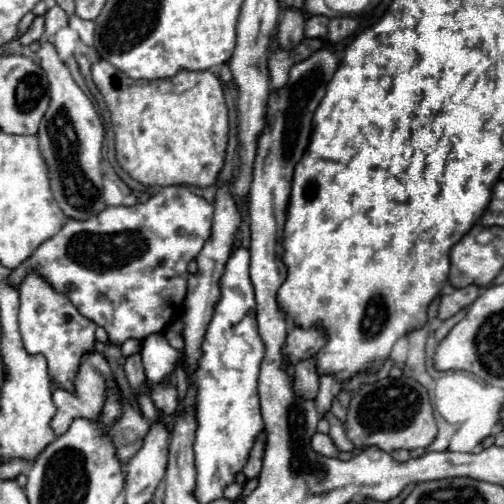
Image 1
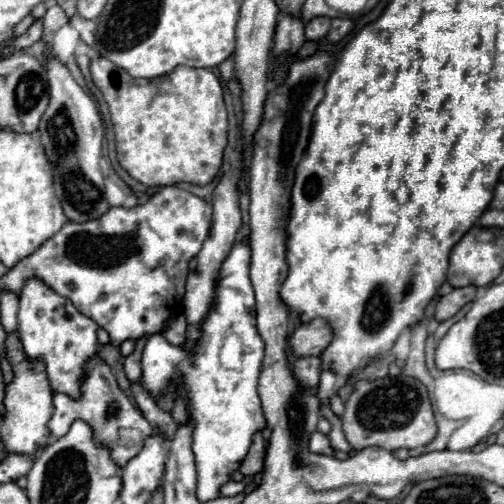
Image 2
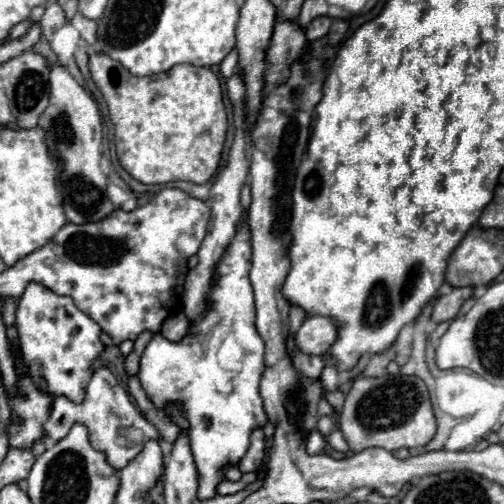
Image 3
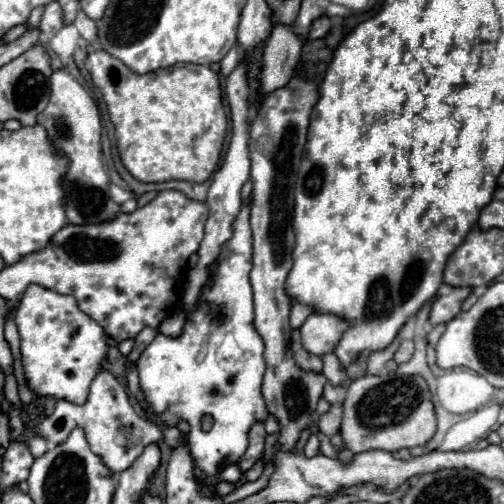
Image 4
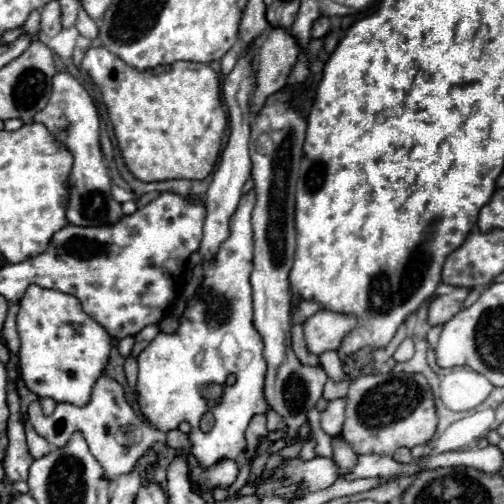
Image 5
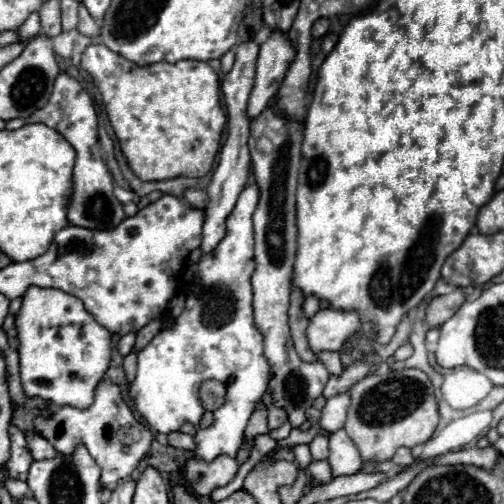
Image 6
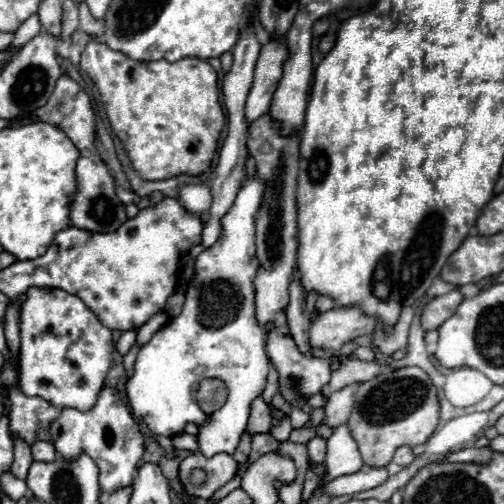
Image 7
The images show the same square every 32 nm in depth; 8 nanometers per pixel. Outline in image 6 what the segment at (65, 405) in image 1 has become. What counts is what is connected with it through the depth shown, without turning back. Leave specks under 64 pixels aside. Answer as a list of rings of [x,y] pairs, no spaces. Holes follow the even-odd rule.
[[[104,380],[100,382],[100,388],[96,390],[96,398],[90,408],[80,410],[80,408],[72,408],[72,406],[60,406],[52,418],[48,418],[48,420],[38,418],[38,422],[34,422],[34,424],[36,424],[36,430],[48,442],[52,442],[52,446],[60,454],[72,454],[76,444],[82,442],[88,448],[90,456],[100,466],[100,470],[102,470],[100,482],[106,490],[112,490],[120,480],[128,480],[136,474],[138,462],[150,450],[150,442],[154,438],[158,438],[162,444],[168,446],[166,436],[150,432],[146,426],[142,426],[142,422],[138,422],[134,418],[132,410],[122,400],[120,388],[116,384],[108,384]]]

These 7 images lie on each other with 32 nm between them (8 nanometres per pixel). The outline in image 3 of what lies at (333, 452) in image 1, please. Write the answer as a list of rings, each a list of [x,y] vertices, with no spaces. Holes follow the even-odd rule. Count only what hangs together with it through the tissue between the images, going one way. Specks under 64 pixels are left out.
[[[314,430],[314,432],[308,436],[306,452],[308,452],[308,454],[320,454],[320,452],[324,452],[324,446],[326,446],[324,436],[322,436],[318,430]]]

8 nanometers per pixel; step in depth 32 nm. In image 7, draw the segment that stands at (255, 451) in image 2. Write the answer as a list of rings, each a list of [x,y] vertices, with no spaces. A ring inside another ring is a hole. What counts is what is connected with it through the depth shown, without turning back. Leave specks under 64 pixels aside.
[[[258,396],[250,406],[250,420],[246,430],[250,434],[260,434],[260,432],[270,432],[270,426],[272,426],[272,416],[268,404],[264,402],[262,396]]]

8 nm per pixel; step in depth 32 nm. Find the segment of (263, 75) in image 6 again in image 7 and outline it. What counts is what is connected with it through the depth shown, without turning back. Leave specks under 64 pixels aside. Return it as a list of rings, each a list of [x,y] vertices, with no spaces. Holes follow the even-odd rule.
[[[282,42],[262,46],[254,70],[254,82],[246,100],[246,122],[254,122],[268,112],[286,58],[288,58],[288,48]]]

